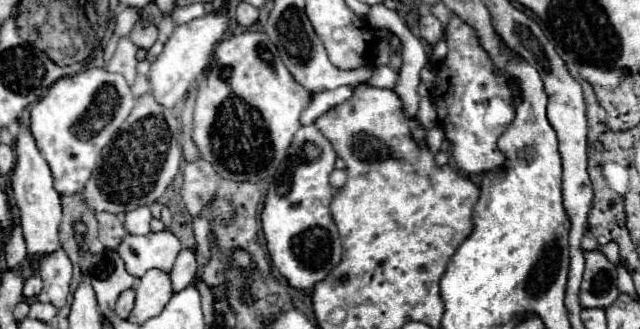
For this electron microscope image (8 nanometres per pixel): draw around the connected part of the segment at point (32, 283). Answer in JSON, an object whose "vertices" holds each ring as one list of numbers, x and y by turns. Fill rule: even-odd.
{"vertices":[[30,276,24,284,24,298,30,300,30,296,38,296,42,290,42,278,40,276]]}

